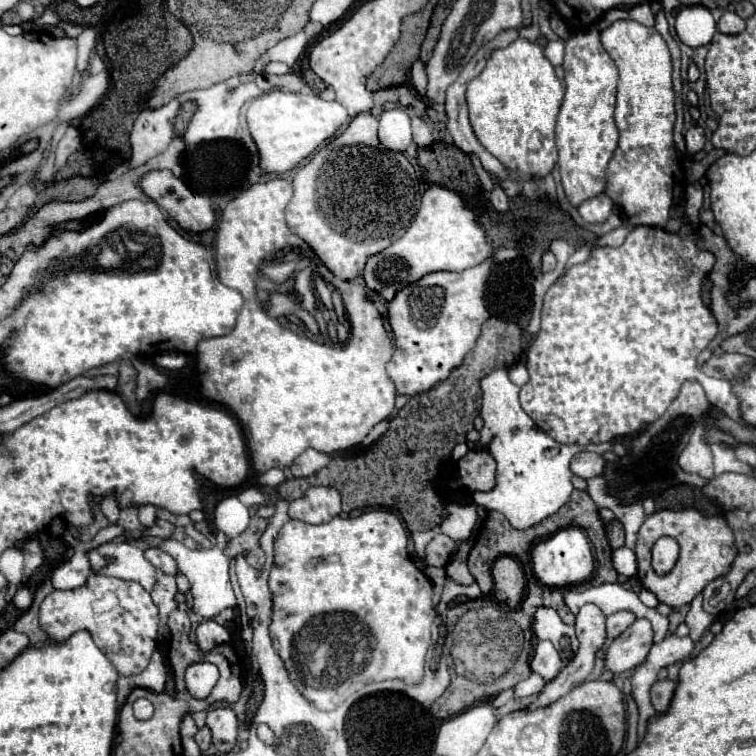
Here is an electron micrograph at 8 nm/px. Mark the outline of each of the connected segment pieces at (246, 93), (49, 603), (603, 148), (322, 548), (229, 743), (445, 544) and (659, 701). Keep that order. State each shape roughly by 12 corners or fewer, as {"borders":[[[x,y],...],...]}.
{"borders":[[[235,85],[265,173],[287,173],[347,121],[333,89]],[[93,573],[53,591],[39,625],[85,629],[119,675],[141,673],[159,613],[135,581]],[[595,27],[565,41],[555,123],[571,205],[605,191],[617,67]],[[389,511],[291,519],[271,639],[321,711],[423,679],[433,587]],[[229,707],[207,713],[215,749],[229,753],[239,721]],[[439,533],[427,545],[425,563],[445,567],[453,539]],[[671,679],[653,683],[651,703],[657,713],[667,711],[677,683]]]}

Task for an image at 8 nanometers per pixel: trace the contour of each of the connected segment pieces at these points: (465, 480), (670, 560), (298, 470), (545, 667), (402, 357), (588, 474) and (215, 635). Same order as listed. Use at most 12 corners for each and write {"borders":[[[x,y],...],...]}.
{"borders":[[[471,449],[457,463],[457,481],[469,491],[495,485],[495,461]],[[661,537],[653,547],[655,573],[669,573],[679,543]],[[303,451],[291,465],[293,477],[309,477],[327,467],[329,455]],[[539,641],[531,671],[551,681],[561,669],[561,655],[551,641]],[[495,259],[387,303],[397,393],[445,381],[489,317]],[[589,451],[571,461],[575,475],[591,479],[603,473],[605,459]],[[213,619],[197,627],[203,651],[230,641],[227,629]]]}

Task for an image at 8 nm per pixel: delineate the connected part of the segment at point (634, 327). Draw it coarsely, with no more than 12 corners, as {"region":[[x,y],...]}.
{"region":[[635,227],[543,299],[521,405],[559,443],[635,435],[687,379],[715,257]]}

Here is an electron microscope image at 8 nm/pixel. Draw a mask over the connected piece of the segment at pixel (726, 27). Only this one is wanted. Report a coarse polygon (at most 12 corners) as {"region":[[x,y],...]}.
{"region":[[725,11],[717,21],[721,33],[735,35],[745,29],[737,13]]}

